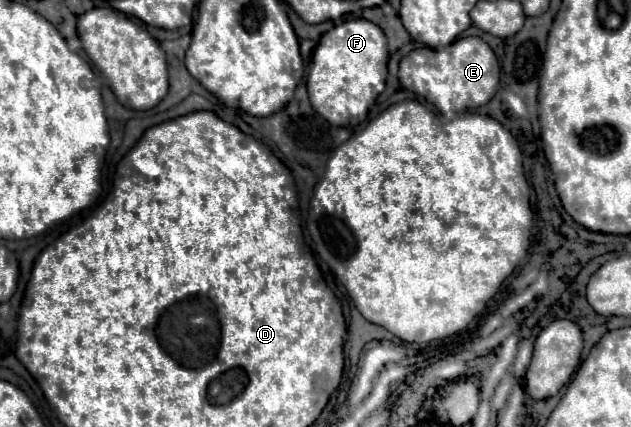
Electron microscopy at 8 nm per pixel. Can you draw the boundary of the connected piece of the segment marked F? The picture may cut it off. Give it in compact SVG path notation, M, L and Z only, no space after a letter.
M352 19L322 35L309 65L308 95L312 107L332 125L354 127L366 120L370 105L384 91L388 63L386 35L368 19Z

